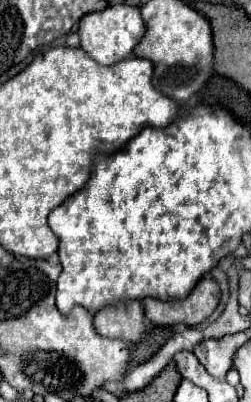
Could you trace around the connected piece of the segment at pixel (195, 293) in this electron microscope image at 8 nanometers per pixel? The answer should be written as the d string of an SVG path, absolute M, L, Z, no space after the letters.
M202 278L184 300L160 302L146 298L142 304L146 310L146 318L156 326L196 326L202 324L216 310L218 300L220 286L212 278Z

